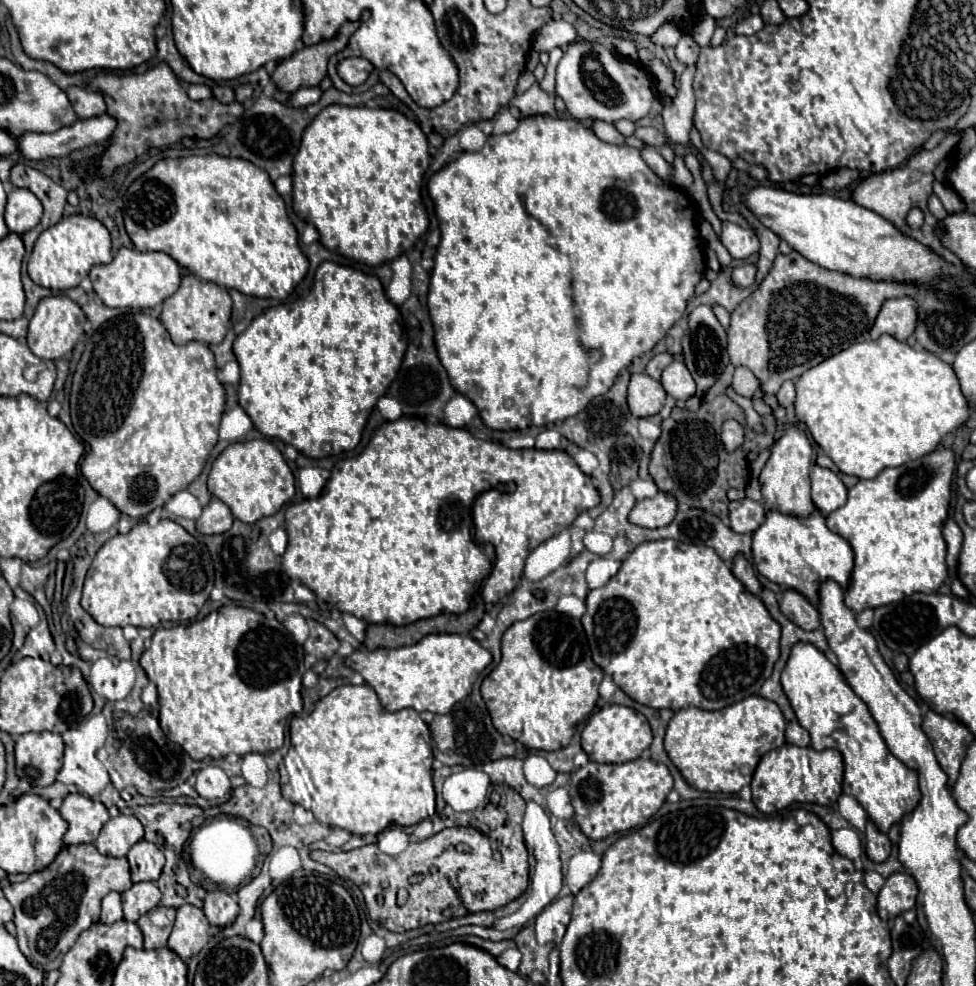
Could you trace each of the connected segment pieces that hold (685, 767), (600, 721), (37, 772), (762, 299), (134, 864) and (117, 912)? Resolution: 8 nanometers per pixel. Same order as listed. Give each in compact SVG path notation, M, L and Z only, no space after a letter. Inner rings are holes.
M750 696L742 702L736 702L732 706L716 710L716 712L708 712L708 710L700 710L700 708L678 710L666 728L664 748L670 756L670 760L674 762L674 766L680 770L680 774L692 788L706 790L706 792L736 794L736 792L740 792L742 786L750 784L760 758L766 752L770 752L786 742L784 730L786 730L786 720L784 720L784 714L780 712L778 704L774 704L762 696Z
M610 704L596 714L592 714L582 730L582 748L594 762L630 762L640 758L640 754L650 746L652 742L652 730L646 722L644 714L638 714L636 710L628 706Z
M22 734L16 742L16 774L32 786L50 786L62 768L64 742L60 734Z
M792 250L790 254L778 254L768 276L760 286L738 304L732 312L732 322L728 328L728 354L734 366L748 366L754 376L760 380L762 390L776 394L782 382L798 378L808 368L818 362L850 348L856 342L870 340L870 328L876 320L876 314L882 308L882 302L888 298L914 296L918 286L912 284L894 284L894 282L874 282L866 278L852 278L848 274L826 270L802 254Z
M140 840L130 848L128 862L132 872L132 882L146 882L146 880L156 882L164 866L164 854L156 844Z
M110 892L102 900L102 916L100 916L100 920L102 920L102 924L114 924L114 922L122 920L122 902L120 902L118 892Z

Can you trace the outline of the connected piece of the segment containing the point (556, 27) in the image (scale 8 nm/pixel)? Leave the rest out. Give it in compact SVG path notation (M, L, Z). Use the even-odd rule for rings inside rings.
M554 18L538 30L538 34L534 38L534 50L536 52L550 52L552 48L566 48L576 38L578 38L576 30L568 22Z

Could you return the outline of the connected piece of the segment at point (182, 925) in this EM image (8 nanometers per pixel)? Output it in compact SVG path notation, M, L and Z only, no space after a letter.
M192 904L178 908L174 930L168 938L168 948L174 950L182 960L198 954L209 941L210 924L204 912Z

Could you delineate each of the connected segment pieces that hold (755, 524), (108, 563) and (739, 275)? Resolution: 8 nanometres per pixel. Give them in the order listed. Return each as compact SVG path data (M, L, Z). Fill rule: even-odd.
M750 498L730 502L730 528L738 534L754 534L766 520L766 508Z
M142 520L142 522L138 522L128 534L116 534L114 538L110 538L110 540L98 550L98 554L96 554L96 558L94 558L94 562L92 562L92 568L90 568L90 572L88 572L86 580L84 580L82 608L84 608L98 624L102 624L102 626L120 626L120 628L124 628L124 626L130 624L130 626L136 626L136 628L150 628L150 626L158 626L158 622L162 622L162 620L182 622L182 620L194 618L194 616L200 612L200 608L204 606L204 602L210 598L212 586L214 586L212 560L210 560L210 554L208 554L206 546L204 546L200 540L196 540L190 532L186 532L180 524L176 524L176 522L172 522L172 520L160 520L156 526L150 526L146 520Z
M744 264L732 270L732 282L738 288L748 288L754 284L754 276L756 276L756 264Z

